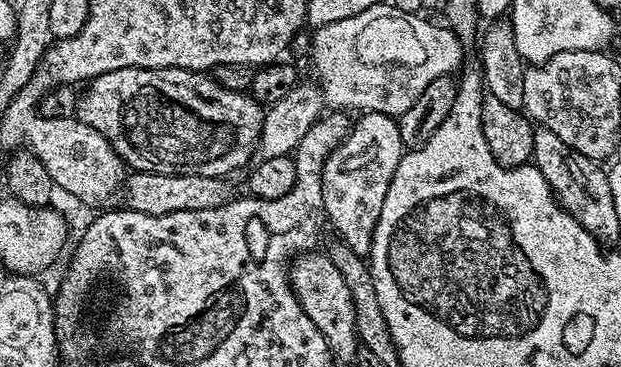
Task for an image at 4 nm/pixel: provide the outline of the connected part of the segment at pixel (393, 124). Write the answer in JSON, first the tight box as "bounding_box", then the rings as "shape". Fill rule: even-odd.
{"bounding_box":[321,111,405,257],"shape":[[[366,111],[354,121],[345,141],[324,162],[321,191],[325,216],[345,246],[366,257],[374,238],[375,224],[383,210],[398,164],[405,153],[400,123],[389,114]]]}

